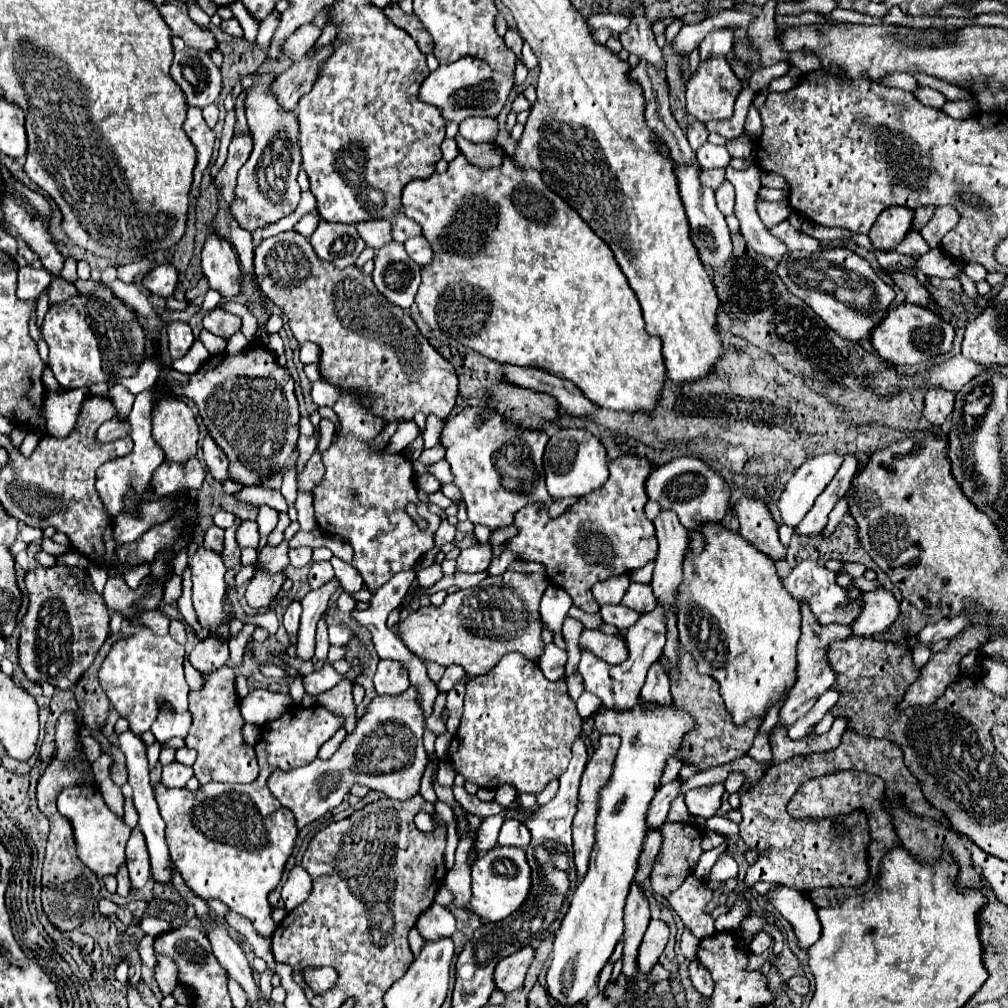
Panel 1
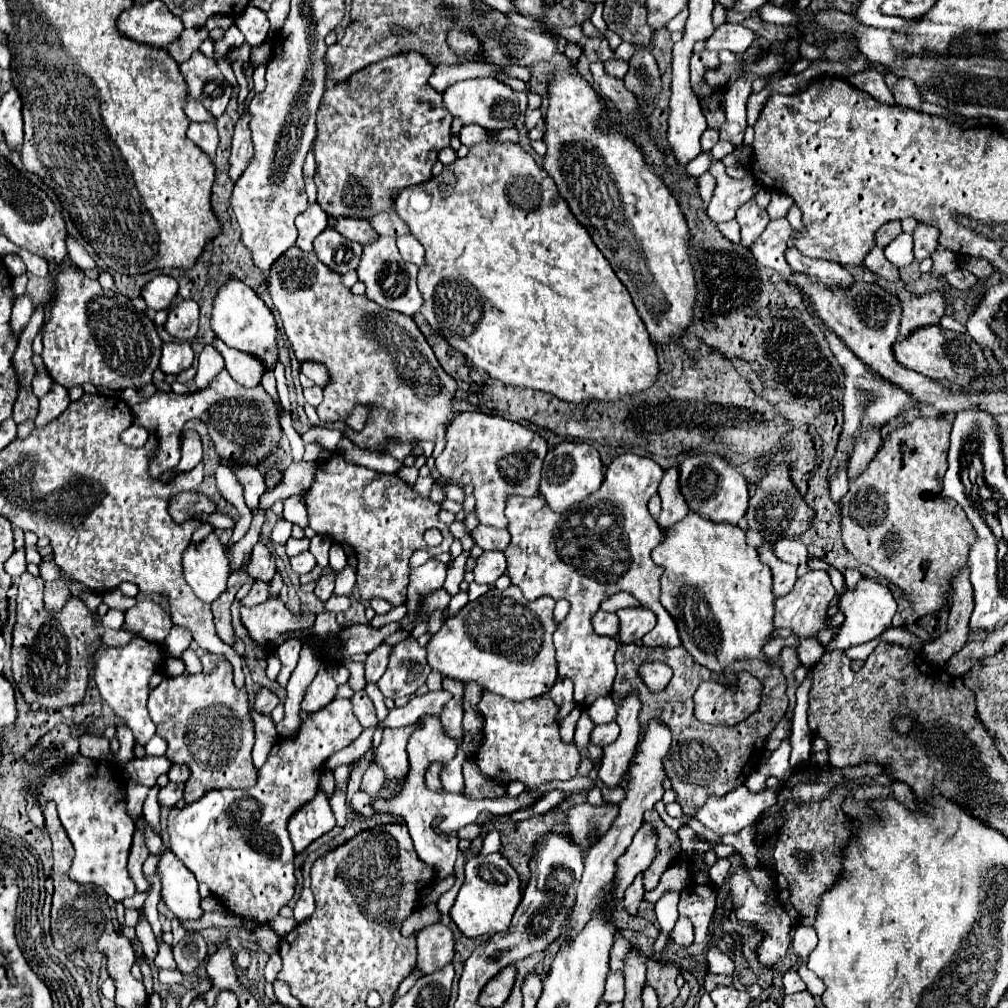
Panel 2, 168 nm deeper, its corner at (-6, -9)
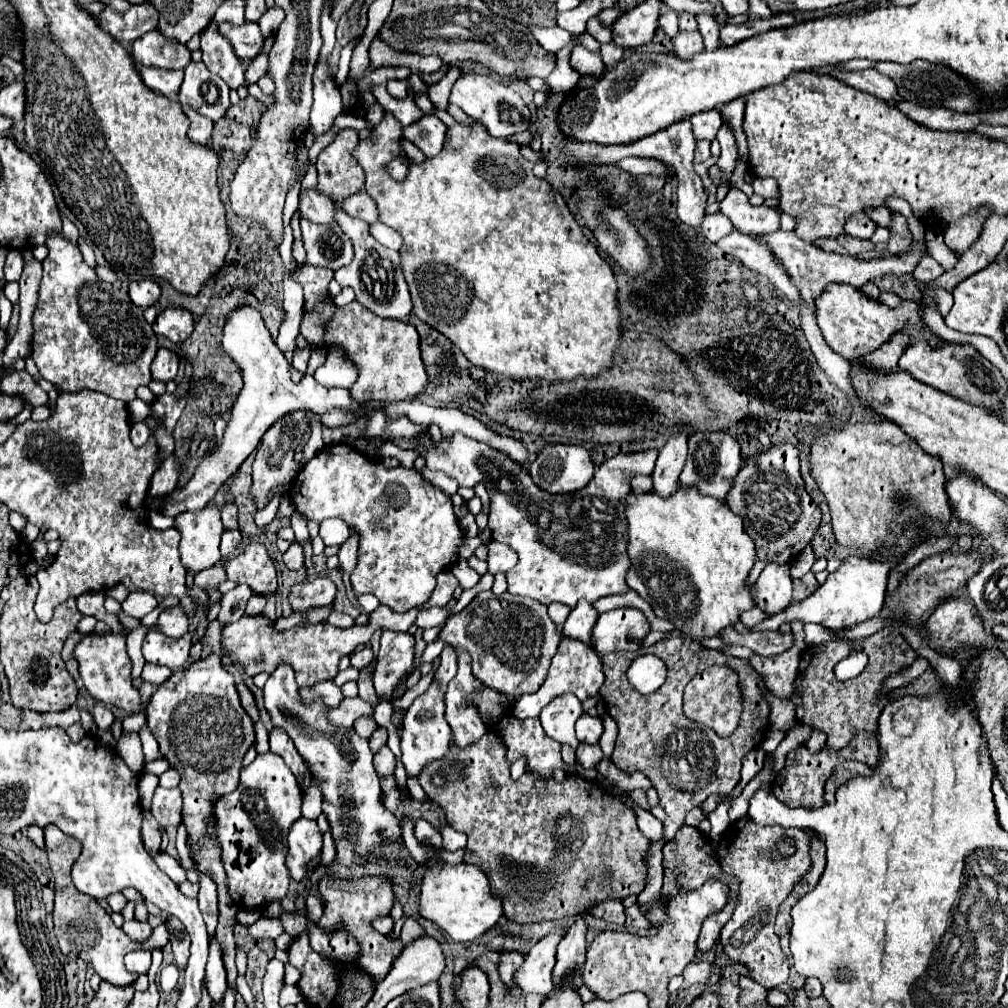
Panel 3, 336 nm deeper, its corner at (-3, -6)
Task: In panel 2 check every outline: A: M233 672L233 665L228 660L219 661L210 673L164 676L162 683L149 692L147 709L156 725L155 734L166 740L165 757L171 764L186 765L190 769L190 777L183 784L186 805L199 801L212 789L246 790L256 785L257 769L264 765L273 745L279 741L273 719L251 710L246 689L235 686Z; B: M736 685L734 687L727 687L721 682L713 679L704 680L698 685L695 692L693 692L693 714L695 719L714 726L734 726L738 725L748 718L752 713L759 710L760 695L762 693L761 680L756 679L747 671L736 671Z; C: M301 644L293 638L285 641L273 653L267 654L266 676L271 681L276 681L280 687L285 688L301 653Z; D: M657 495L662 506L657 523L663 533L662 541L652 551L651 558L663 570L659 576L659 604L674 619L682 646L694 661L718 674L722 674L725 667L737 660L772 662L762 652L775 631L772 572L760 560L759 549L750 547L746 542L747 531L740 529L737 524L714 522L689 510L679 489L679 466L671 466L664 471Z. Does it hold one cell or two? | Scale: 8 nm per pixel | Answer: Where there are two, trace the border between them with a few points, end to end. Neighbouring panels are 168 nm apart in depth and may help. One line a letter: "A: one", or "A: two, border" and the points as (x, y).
A: two, border (251, 710), (250, 716), (253, 723), (254, 743), (250, 756), (251, 763), (256, 770)
B: one
C: two, border (275, 651), (281, 664), (275, 680)
D: two, border (688, 509), (682, 518), (662, 529)

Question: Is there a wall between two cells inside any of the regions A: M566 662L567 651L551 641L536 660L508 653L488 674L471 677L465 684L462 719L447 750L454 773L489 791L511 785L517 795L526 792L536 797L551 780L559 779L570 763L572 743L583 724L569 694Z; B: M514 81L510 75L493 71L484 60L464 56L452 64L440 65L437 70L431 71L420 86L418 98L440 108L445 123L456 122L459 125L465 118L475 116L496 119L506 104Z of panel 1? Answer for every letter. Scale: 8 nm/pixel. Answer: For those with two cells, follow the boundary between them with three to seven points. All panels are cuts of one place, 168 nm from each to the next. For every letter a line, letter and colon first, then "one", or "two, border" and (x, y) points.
A: two, border (536, 660), (539, 670), (548, 679), (554, 680), (560, 676), (564, 677)
B: one

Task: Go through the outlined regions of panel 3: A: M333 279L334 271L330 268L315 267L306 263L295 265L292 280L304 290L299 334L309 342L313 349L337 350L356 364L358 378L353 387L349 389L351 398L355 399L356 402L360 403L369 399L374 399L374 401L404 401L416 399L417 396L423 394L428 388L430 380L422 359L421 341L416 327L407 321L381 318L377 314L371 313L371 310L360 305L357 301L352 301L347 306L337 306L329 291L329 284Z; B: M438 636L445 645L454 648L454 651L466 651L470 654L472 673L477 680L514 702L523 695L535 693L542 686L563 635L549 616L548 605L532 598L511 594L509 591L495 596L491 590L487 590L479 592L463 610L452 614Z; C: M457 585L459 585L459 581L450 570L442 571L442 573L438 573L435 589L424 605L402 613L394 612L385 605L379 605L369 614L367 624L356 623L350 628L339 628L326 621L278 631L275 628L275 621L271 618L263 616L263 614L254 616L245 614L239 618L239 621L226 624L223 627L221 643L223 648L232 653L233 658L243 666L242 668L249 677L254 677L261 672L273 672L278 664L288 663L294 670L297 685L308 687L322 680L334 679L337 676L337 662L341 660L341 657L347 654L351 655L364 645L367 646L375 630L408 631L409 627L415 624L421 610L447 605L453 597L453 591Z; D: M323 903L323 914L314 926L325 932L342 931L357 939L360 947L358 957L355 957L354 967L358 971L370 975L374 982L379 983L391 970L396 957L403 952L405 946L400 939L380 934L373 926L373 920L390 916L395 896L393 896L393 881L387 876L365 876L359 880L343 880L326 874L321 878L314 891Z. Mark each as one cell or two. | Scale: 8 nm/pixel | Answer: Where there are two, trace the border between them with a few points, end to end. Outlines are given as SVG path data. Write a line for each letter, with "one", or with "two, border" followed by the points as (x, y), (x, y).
A: one
B: one
C: one
D: one

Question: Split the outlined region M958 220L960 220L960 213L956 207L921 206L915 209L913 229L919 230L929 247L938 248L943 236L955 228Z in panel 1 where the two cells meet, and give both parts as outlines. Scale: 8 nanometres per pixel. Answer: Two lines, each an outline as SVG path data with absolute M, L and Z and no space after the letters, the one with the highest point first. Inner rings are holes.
M928 205L921 206L920 208L915 209L915 218L913 221L913 229L919 230L922 229L932 217L934 217L934 213L937 206Z
M943 205L936 207L934 217L922 229L920 234L931 248L938 248L941 245L943 236L953 230L960 220L960 213L956 207Z

